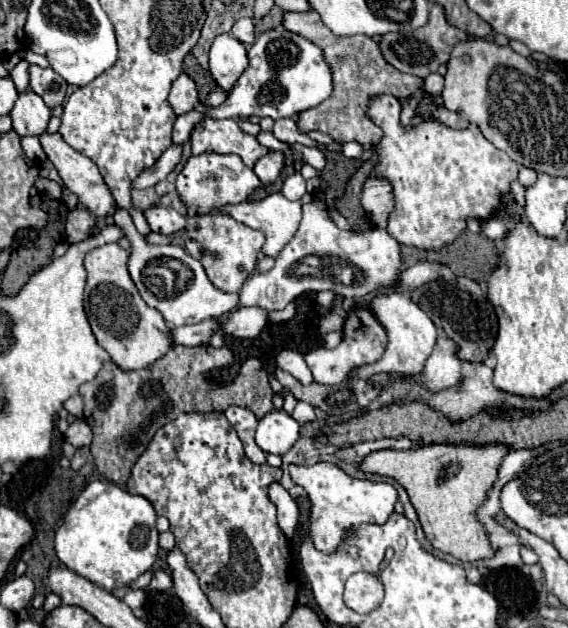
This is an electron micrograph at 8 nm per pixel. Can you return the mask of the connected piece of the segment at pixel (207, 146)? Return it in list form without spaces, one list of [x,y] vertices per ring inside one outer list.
[[[204,116],[190,134],[192,154],[202,154],[206,150],[222,152],[222,154],[238,154],[246,166],[254,166],[258,158],[262,158],[268,148],[260,146],[256,136],[244,134],[236,120],[218,120]]]

